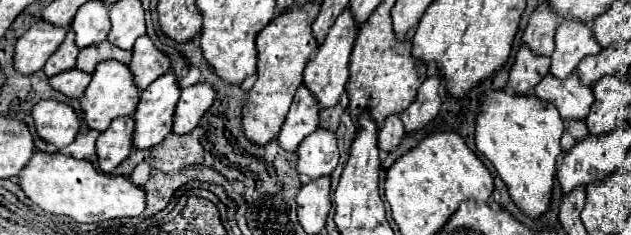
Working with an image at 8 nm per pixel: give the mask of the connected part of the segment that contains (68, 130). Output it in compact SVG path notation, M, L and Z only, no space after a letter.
M40 100L32 108L32 118L40 138L54 144L58 150L64 150L70 142L74 142L82 122L72 106L56 100Z

